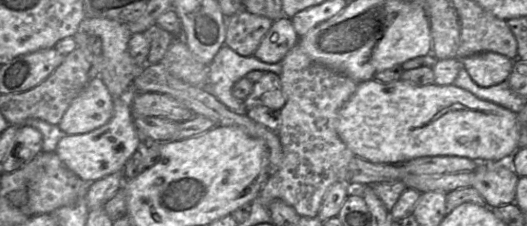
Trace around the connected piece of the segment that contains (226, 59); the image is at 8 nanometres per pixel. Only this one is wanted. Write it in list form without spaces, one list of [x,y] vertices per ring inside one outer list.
[[[224,45],[209,65],[207,91],[232,112],[245,115],[244,103],[233,96],[232,88],[251,71],[272,72],[279,76],[282,66],[281,62],[269,64],[258,60],[253,55],[243,57]]]

